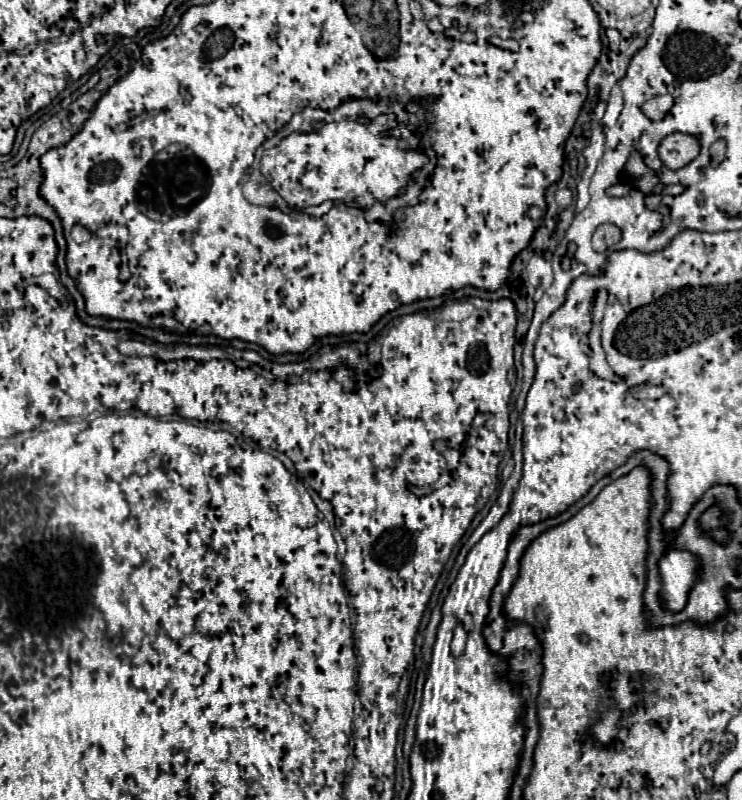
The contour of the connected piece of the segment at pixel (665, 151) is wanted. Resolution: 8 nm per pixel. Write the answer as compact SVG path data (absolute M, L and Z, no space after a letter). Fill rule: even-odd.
M676 132L662 140L662 146L658 148L658 152L662 154L660 156L662 162L670 170L678 170L678 168L690 164L700 154L700 140L696 136Z

